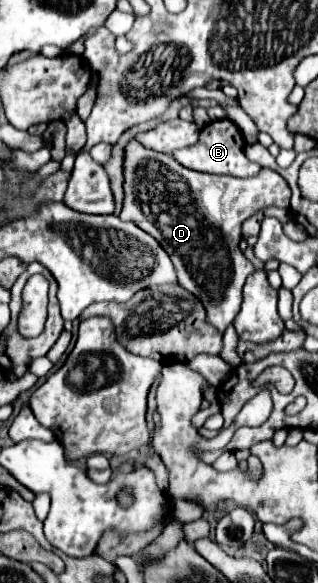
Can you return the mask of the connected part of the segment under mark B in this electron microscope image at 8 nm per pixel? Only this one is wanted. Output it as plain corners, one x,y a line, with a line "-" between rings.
214,120
208,126
204,126
200,130
200,138
194,146
190,148
182,148
176,150
172,154
184,168
196,170
196,172
208,172
208,174
228,174
228,176
236,176
236,178
248,178
258,174
260,166
250,162
244,156
244,136
238,130
238,126
230,120

